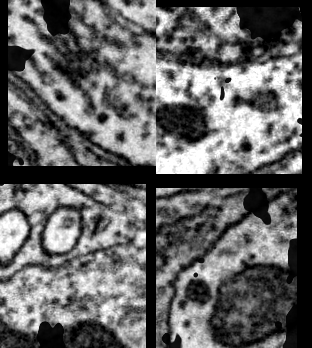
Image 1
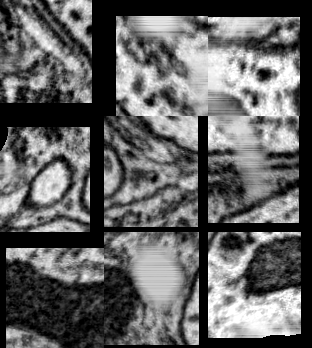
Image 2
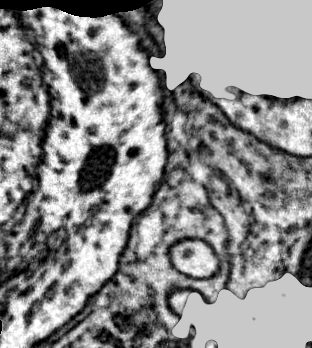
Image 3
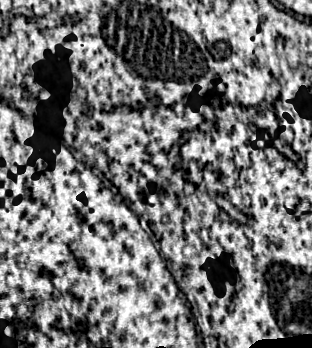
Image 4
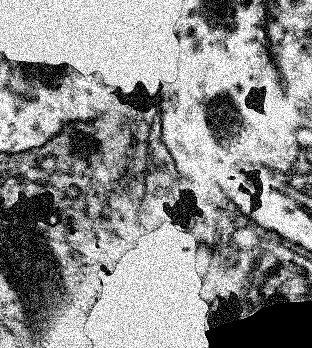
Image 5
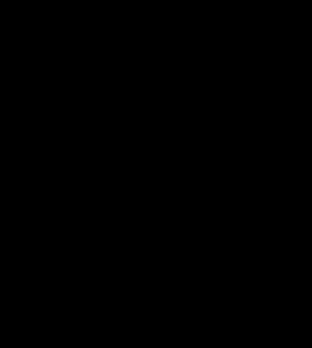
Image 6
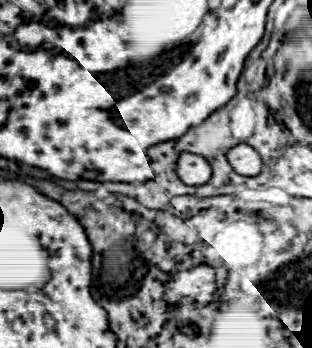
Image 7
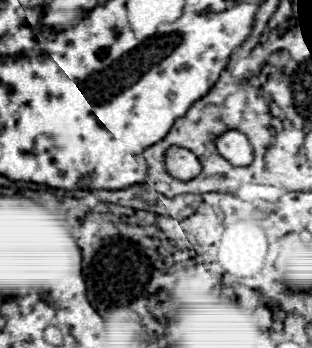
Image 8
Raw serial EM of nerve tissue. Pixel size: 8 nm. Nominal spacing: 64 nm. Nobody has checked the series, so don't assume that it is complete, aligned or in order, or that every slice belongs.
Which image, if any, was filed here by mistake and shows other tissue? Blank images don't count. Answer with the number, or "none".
4

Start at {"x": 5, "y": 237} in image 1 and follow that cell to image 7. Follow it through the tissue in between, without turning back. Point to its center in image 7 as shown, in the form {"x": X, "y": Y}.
{"x": 244, "y": 159}

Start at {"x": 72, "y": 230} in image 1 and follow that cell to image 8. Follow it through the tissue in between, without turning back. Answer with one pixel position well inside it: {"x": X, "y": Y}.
{"x": 182, "y": 164}

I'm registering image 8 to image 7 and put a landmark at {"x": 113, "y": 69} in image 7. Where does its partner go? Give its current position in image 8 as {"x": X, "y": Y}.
{"x": 107, "y": 66}

